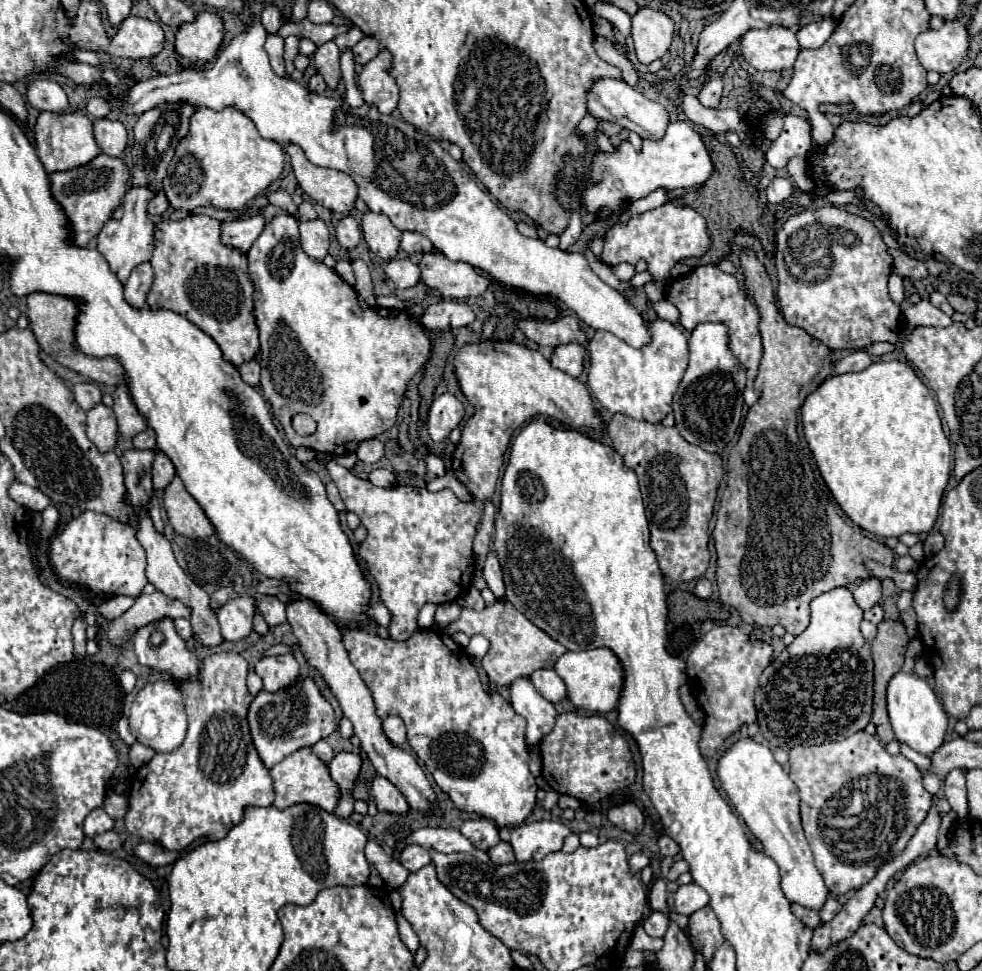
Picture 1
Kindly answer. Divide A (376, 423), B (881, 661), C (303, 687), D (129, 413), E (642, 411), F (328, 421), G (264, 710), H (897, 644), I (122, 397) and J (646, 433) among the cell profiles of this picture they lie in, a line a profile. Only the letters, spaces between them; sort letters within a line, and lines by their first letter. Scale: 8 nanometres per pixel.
A F
B H
C G
D I
E
J

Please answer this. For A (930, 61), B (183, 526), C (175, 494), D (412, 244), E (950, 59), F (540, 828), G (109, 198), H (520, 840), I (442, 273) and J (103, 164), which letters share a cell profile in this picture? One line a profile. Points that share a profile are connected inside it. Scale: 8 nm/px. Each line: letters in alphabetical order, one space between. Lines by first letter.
A E
B C
D
F H
G J
I

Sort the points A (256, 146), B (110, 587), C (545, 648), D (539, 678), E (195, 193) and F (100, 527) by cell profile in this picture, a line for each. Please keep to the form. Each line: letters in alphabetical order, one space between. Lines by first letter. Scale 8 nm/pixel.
A E
B F
C
D

